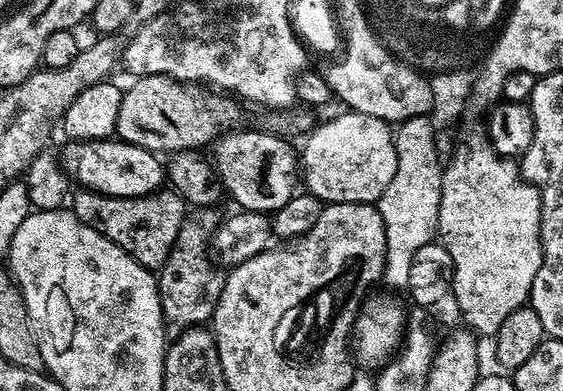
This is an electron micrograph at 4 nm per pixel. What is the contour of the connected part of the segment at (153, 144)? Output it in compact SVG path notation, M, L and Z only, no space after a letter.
M143 75L132 82L121 92L115 132L116 138L123 143L154 153L205 149L238 126L241 111L228 94L202 89L196 83L181 83L166 75Z

